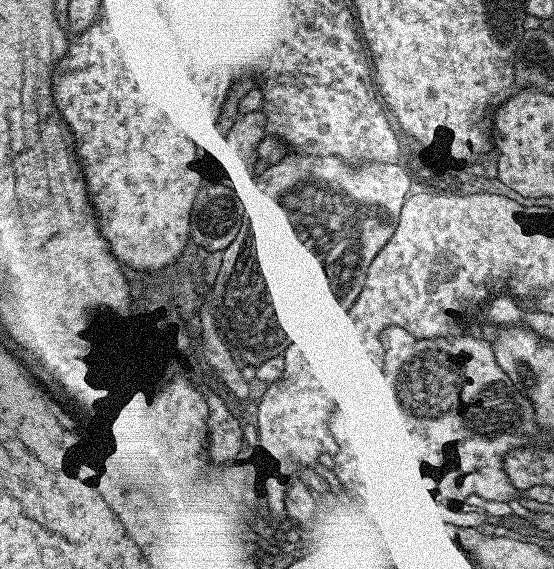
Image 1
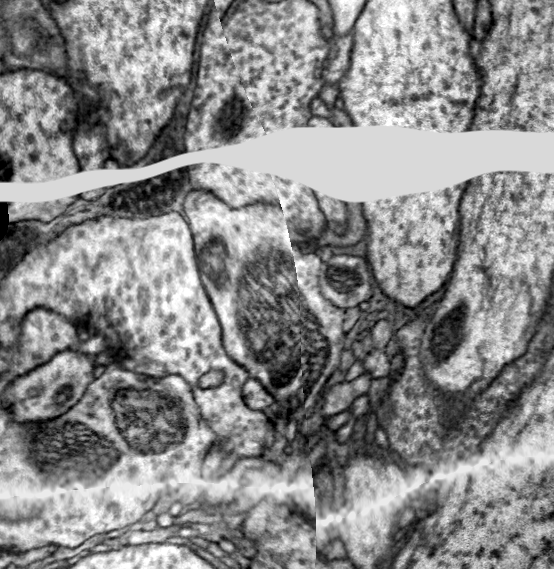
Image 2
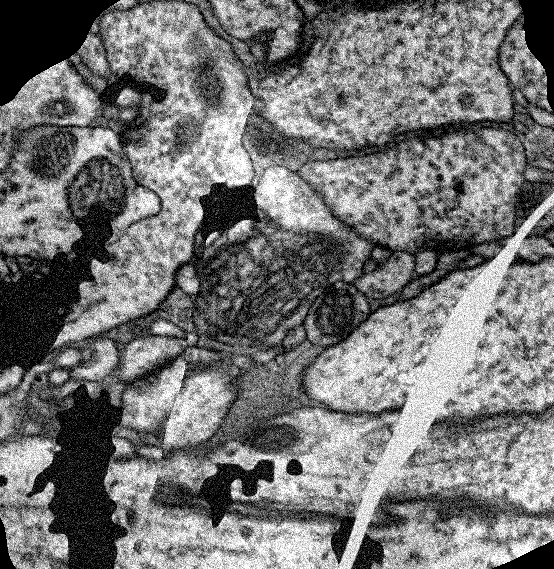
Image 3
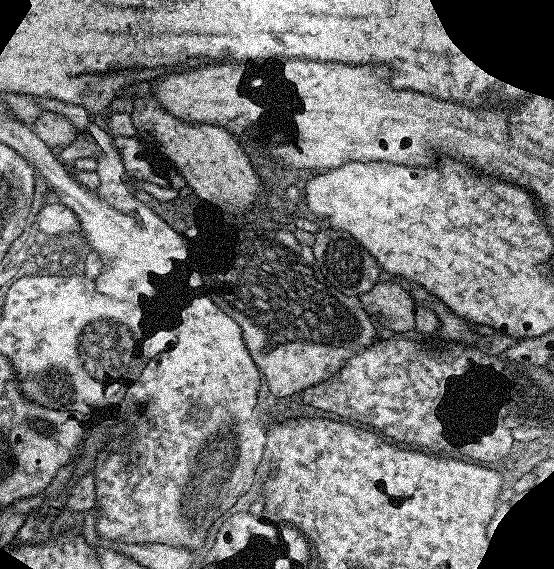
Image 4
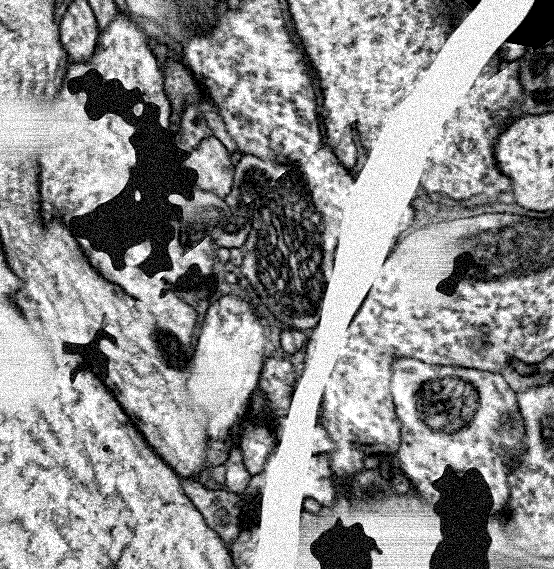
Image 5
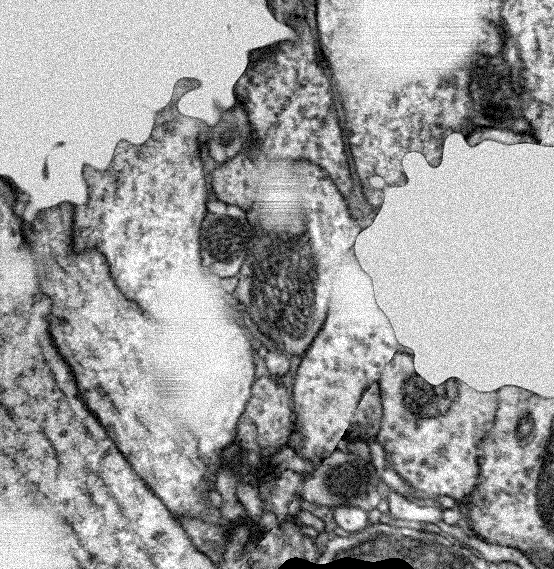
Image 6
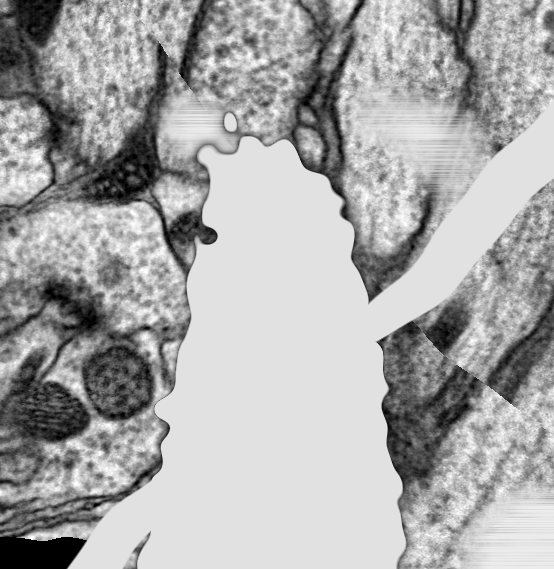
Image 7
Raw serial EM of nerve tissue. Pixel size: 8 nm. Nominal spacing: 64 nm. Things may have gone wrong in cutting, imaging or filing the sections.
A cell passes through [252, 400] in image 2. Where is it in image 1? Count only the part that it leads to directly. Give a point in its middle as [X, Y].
[270, 372]

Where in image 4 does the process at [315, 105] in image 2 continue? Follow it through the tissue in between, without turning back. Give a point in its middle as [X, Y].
[426, 324]

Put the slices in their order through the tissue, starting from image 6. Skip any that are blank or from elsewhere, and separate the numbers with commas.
6, 5, 4, 3, 1, 7, 2

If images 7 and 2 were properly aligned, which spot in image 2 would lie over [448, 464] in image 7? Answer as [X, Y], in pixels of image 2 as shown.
[443, 499]

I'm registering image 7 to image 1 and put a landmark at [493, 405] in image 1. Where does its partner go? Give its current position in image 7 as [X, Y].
[55, 406]

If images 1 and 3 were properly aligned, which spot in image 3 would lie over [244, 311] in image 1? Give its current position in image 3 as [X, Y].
[241, 323]

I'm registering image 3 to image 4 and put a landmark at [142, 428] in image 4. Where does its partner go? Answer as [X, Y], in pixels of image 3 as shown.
[137, 115]

